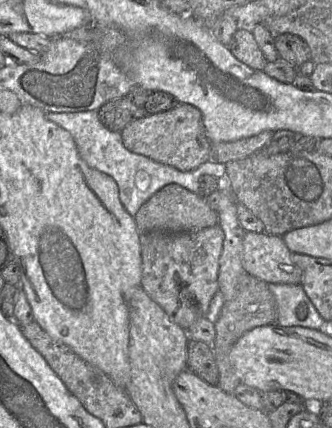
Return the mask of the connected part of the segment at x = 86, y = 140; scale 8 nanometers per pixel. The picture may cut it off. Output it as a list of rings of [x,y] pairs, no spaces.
[[[95,110],[75,113],[46,113],[46,117],[72,135],[81,158],[90,167],[114,179],[118,186],[119,199],[125,210],[133,217],[143,203],[168,184],[178,184],[198,194],[199,178],[202,175],[211,175],[219,179],[219,189],[227,193],[227,196],[230,196],[232,203],[237,204],[235,196],[230,190],[230,183],[224,164],[207,161],[191,171],[180,171],[172,166],[133,153],[124,146],[121,133],[110,131],[106,128]]]

